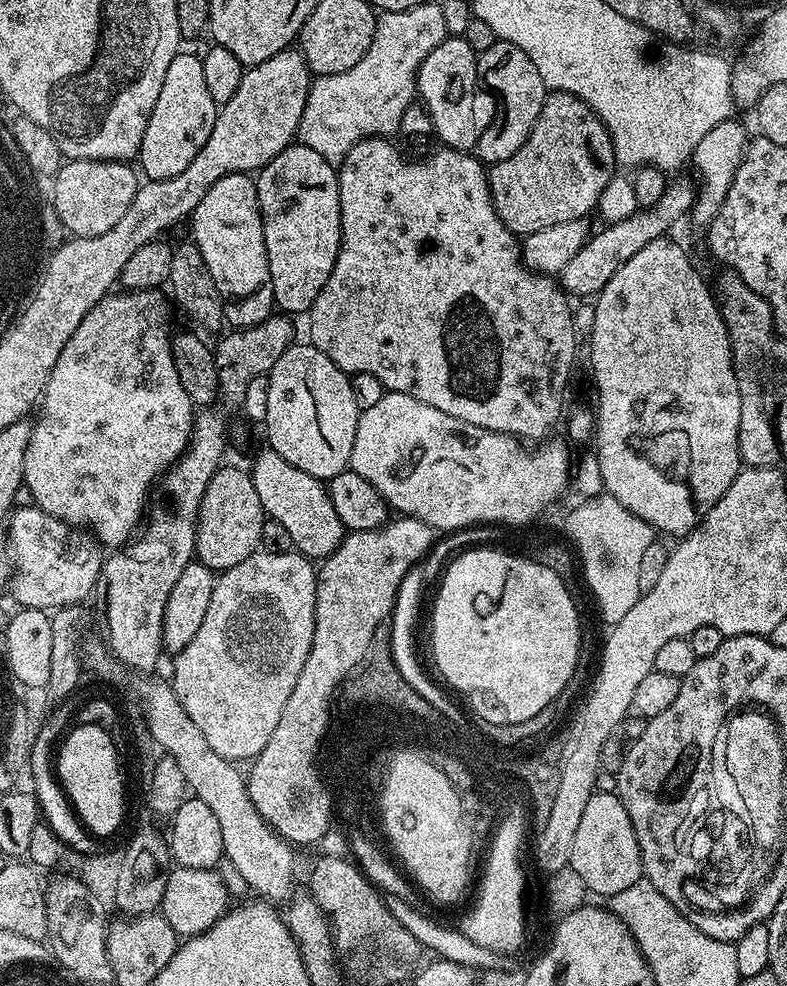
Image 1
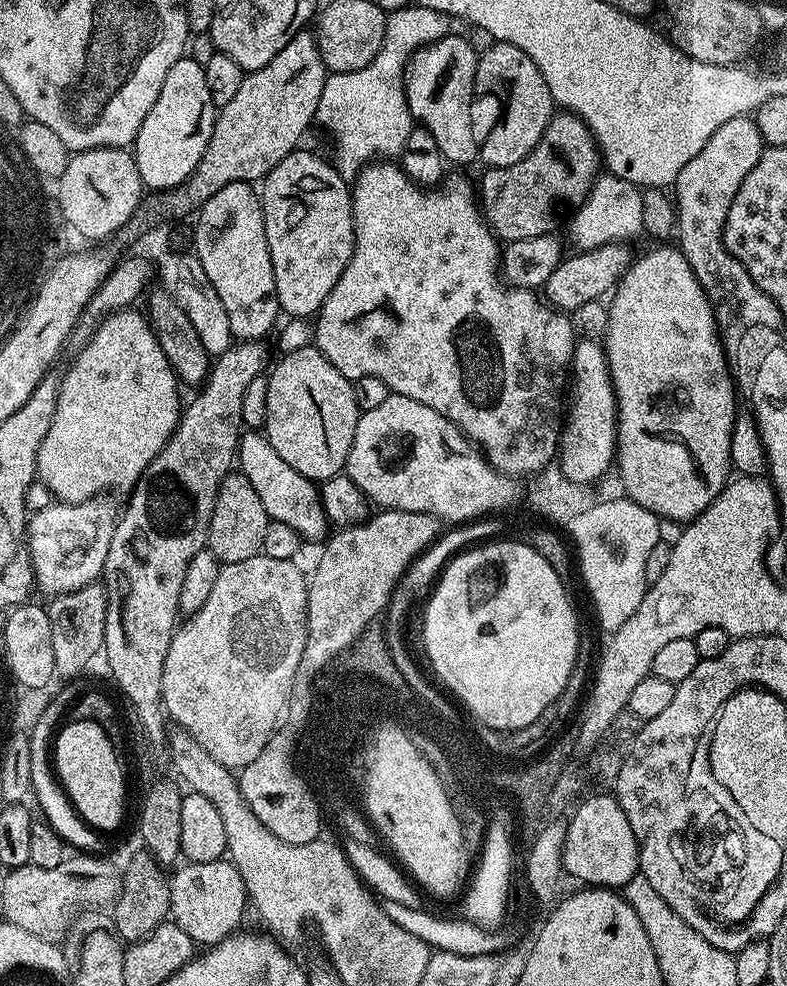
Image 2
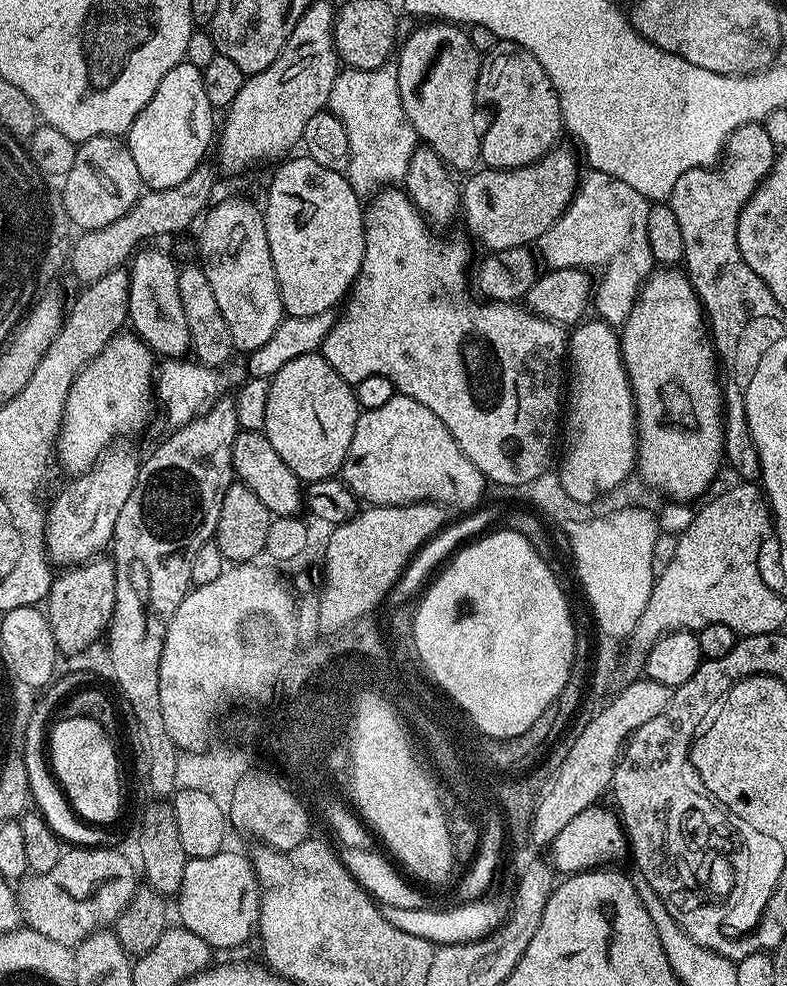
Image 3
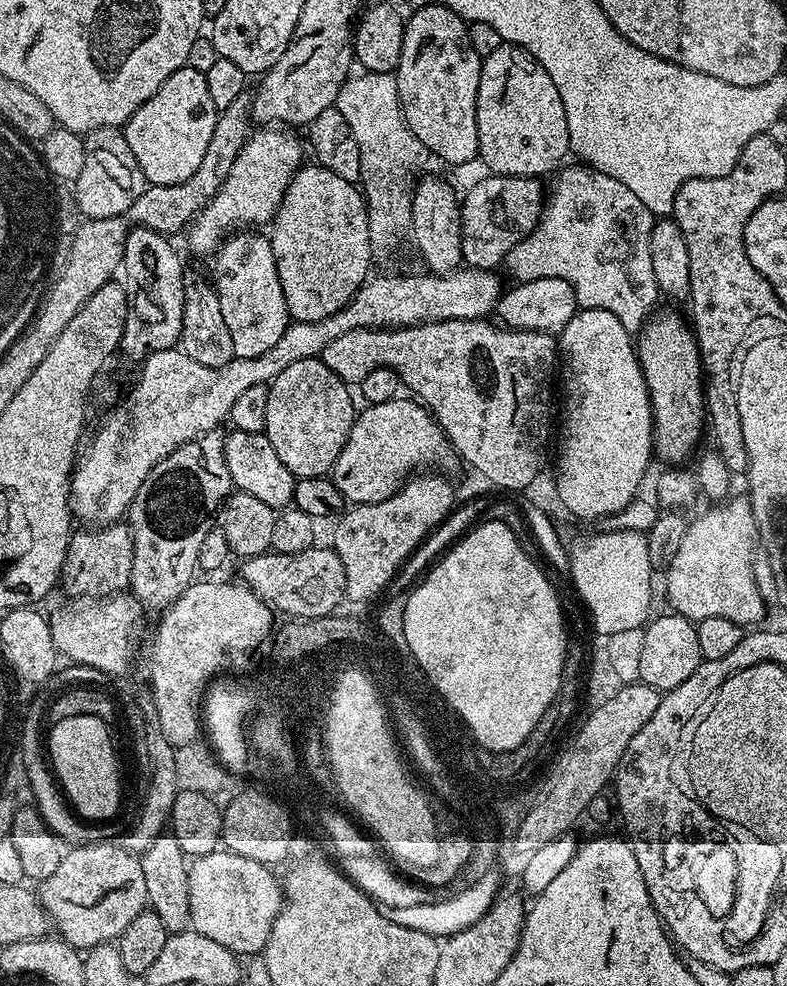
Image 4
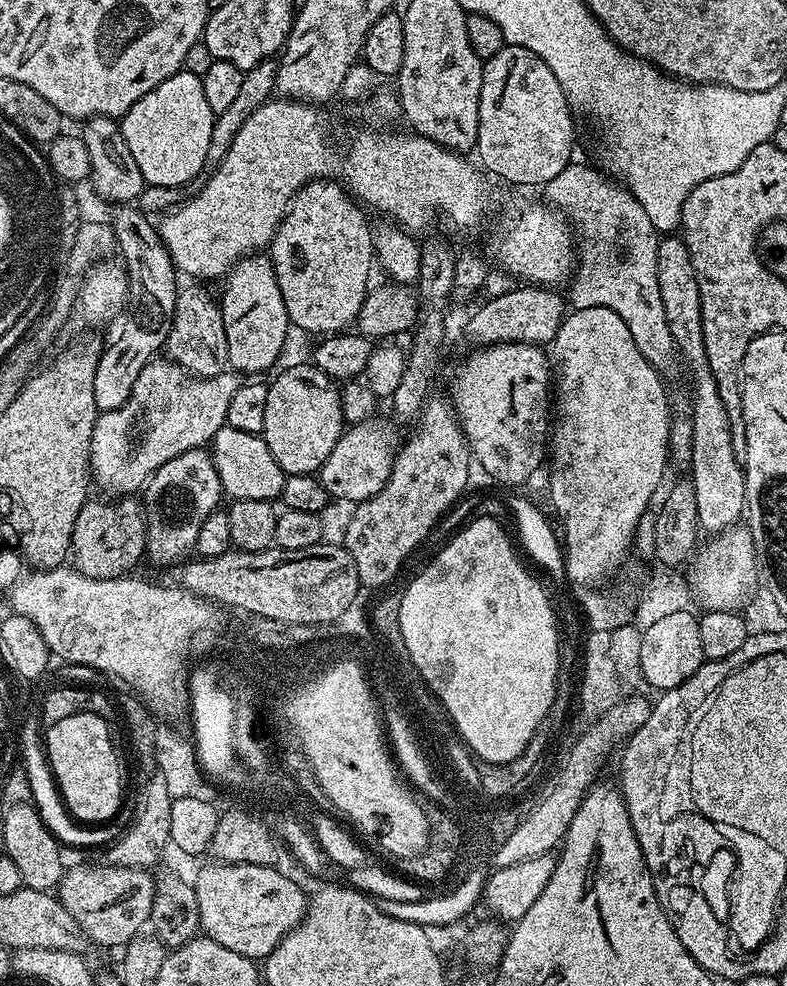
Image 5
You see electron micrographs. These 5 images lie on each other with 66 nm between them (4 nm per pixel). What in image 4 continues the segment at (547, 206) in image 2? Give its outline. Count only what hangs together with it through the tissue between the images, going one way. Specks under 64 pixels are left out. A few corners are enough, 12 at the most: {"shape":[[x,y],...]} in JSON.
{"shape":[[488,174],[462,196],[461,254],[496,270],[540,224],[539,179]]}

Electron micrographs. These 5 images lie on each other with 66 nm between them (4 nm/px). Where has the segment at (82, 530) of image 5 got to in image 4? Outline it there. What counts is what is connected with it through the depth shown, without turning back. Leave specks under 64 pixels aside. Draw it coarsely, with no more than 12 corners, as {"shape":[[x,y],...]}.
{"shape":[[127,523],[73,531],[60,571],[72,598],[132,582]]}

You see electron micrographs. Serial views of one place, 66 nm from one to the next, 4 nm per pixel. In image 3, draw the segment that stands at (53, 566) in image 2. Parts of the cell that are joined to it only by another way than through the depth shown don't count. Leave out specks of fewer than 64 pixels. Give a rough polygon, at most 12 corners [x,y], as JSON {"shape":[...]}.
{"shape":[[113,446],[46,512],[53,565],[112,543],[141,461]]}

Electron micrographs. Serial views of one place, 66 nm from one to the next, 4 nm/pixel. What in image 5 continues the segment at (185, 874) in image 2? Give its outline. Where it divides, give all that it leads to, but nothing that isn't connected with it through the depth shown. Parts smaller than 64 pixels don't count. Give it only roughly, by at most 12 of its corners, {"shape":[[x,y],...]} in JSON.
{"shape":[[276,866],[194,879],[203,935],[263,961],[304,919]]}

